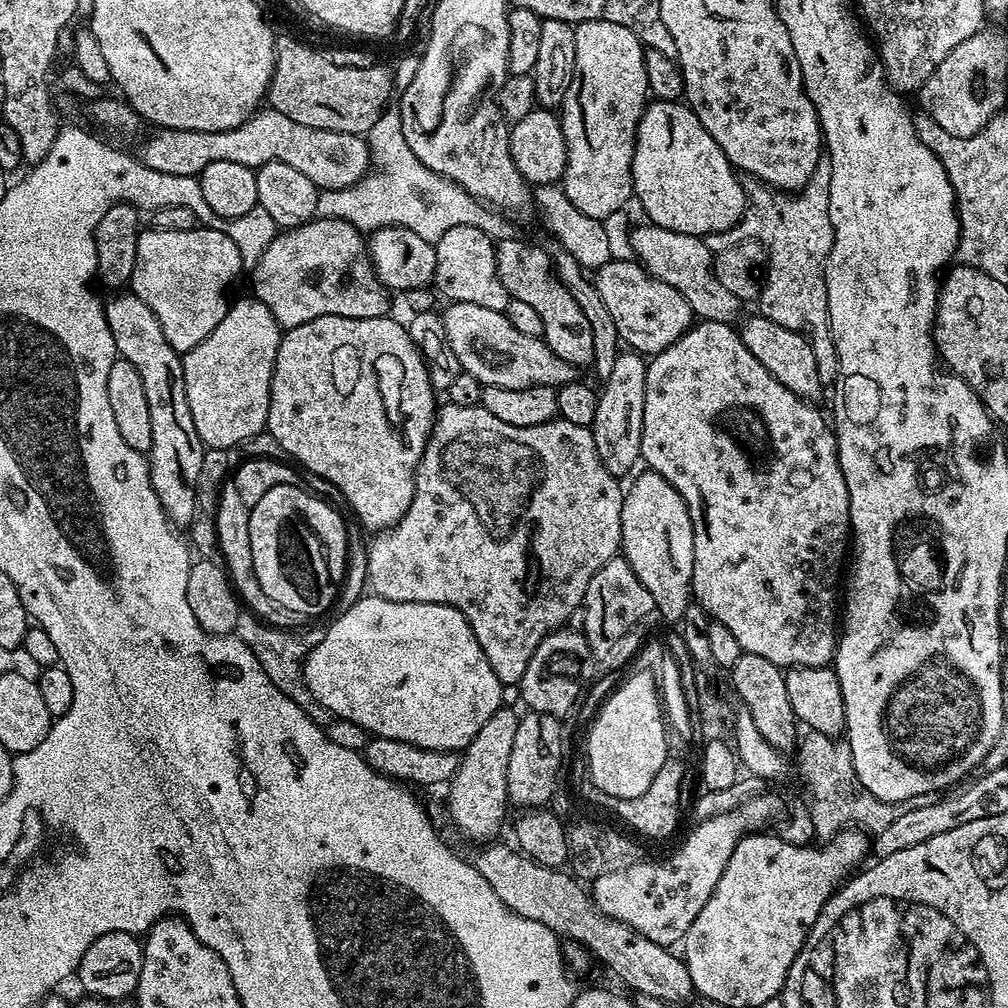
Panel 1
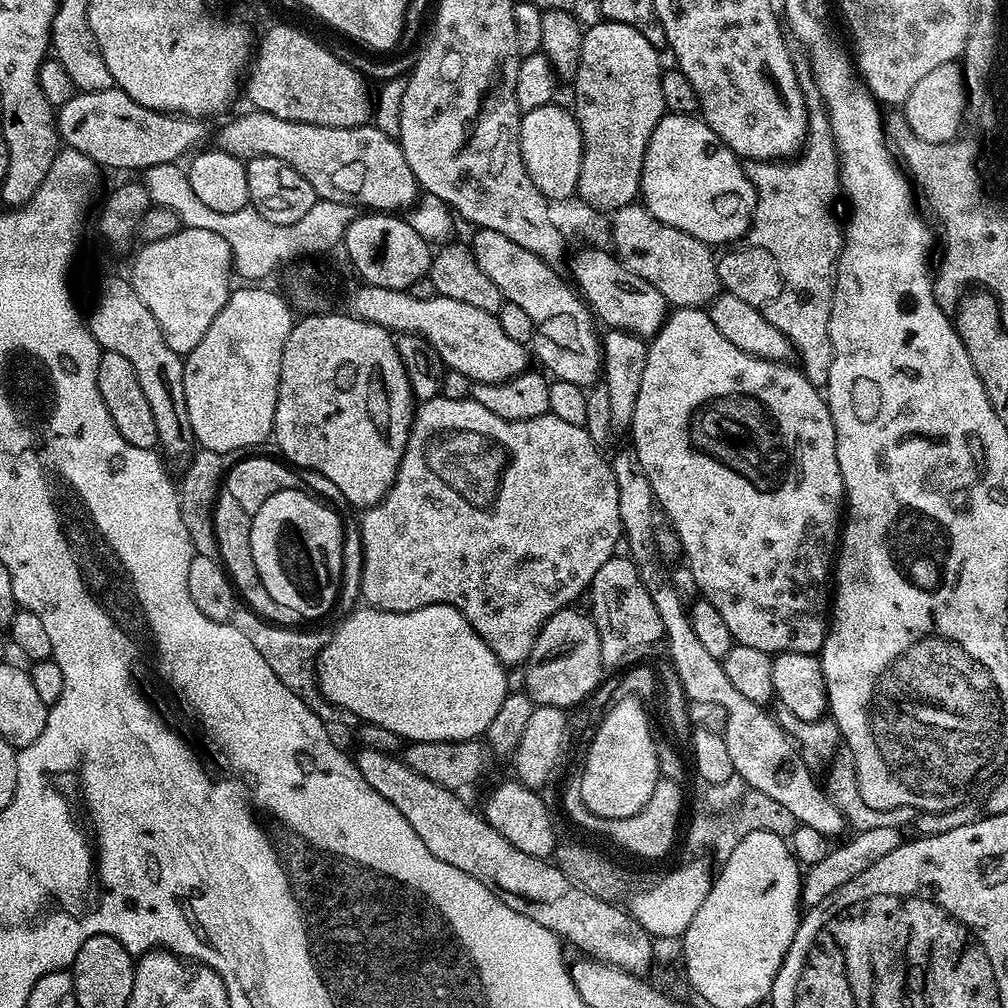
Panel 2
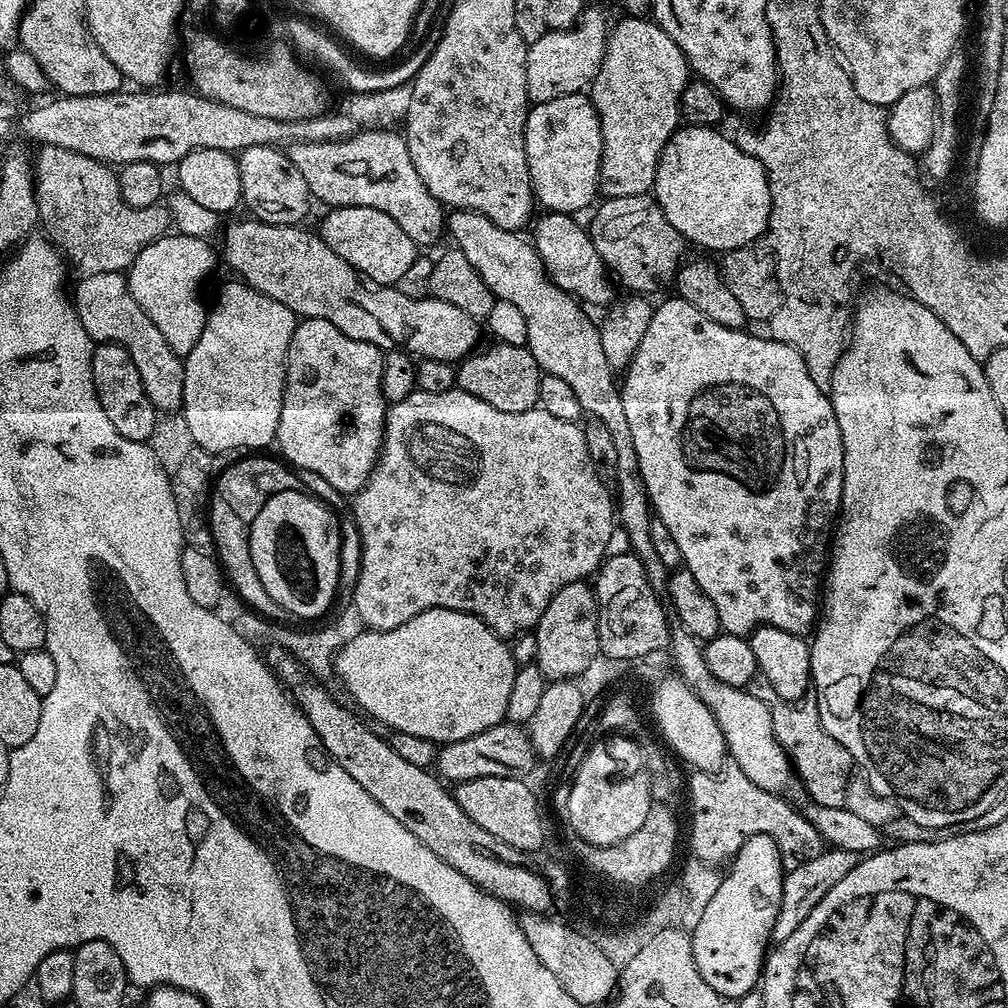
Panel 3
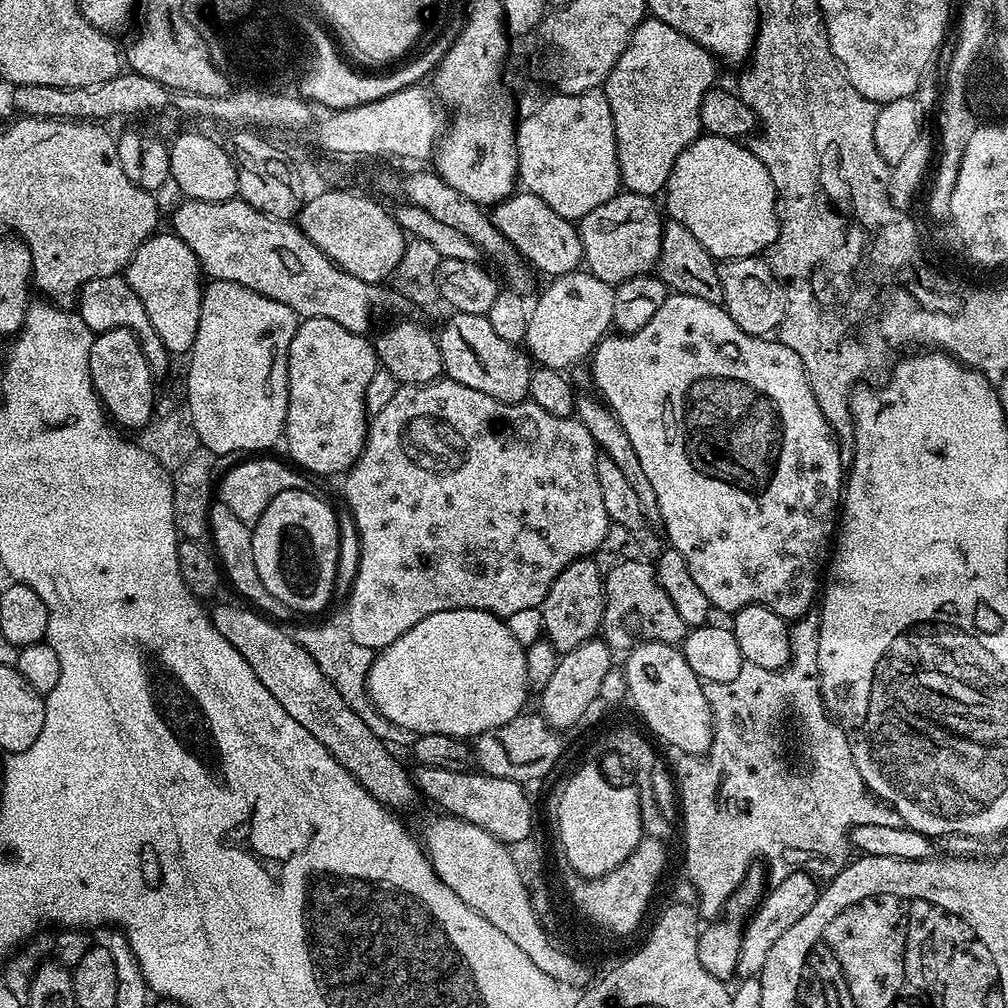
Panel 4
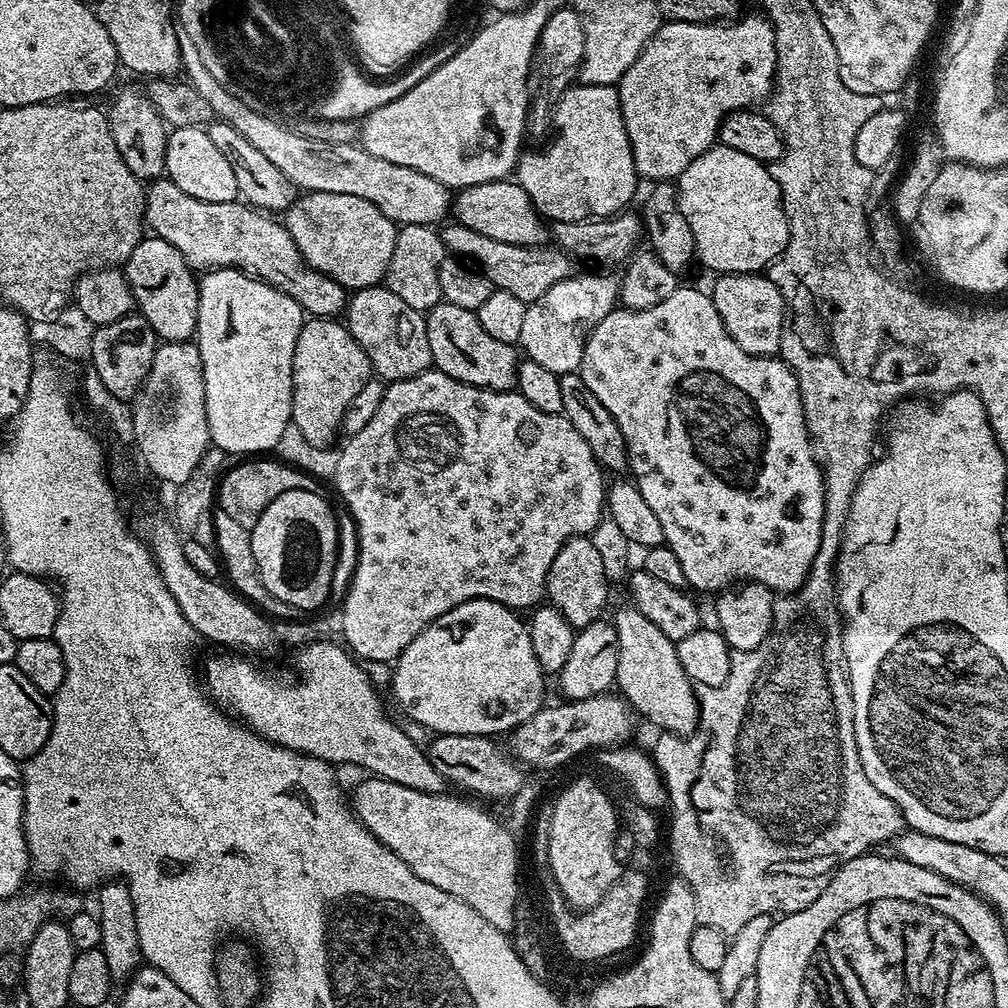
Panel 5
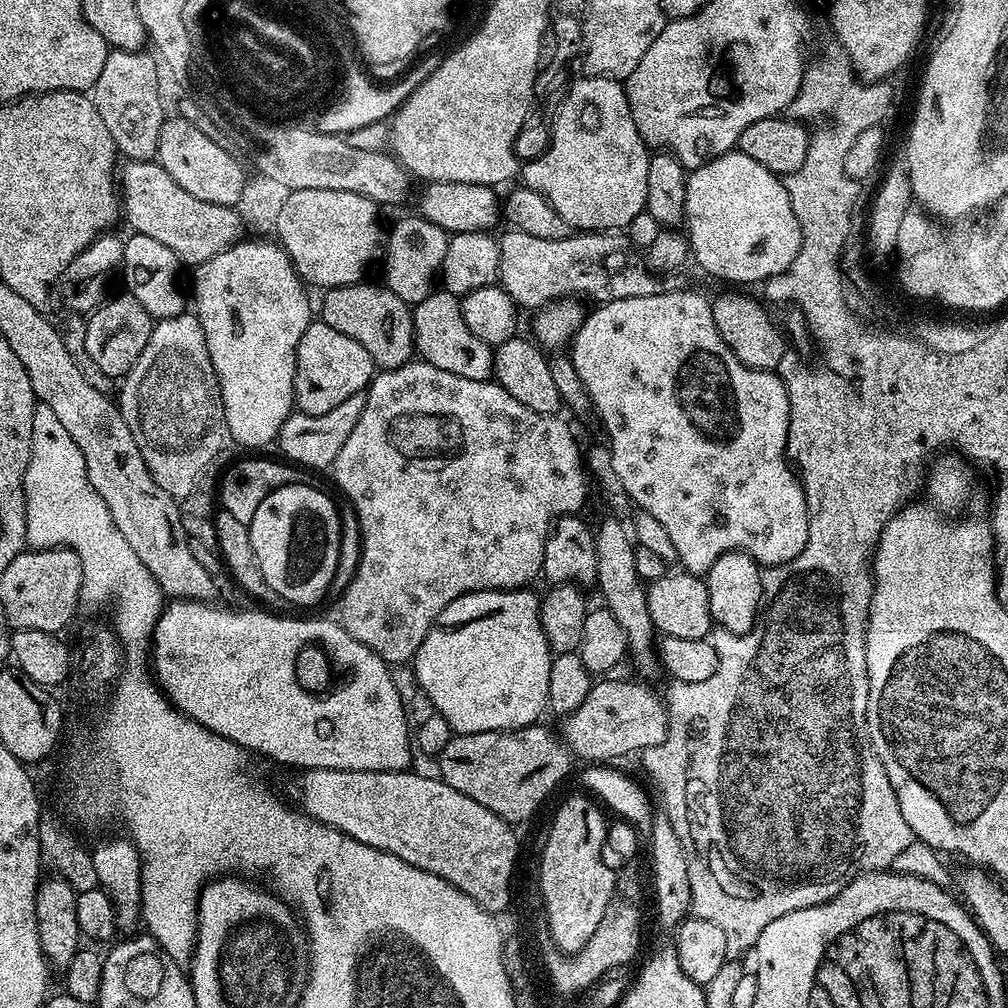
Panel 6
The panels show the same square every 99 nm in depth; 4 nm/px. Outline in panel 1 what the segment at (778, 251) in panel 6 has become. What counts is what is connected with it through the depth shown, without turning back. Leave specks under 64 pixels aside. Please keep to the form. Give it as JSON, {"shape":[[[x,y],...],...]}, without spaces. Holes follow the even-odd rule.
{"shape":[[[653,99],[645,108],[638,122],[634,162],[632,163],[632,191],[640,199],[649,221],[659,228],[674,230],[678,234],[690,234],[707,238],[715,232],[725,232],[736,227],[744,218],[746,201],[744,188],[740,185],[737,169],[722,154],[722,146],[710,138],[706,126],[698,122],[687,103],[679,100]]]}

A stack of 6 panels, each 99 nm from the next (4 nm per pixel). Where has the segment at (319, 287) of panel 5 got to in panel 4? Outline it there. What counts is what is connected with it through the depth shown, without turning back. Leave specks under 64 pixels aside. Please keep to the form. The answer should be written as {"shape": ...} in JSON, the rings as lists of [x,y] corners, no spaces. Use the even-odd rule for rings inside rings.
{"shape":[[[239,198],[222,202],[185,199],[180,203],[184,204],[178,205],[172,216],[171,231],[194,250],[201,269],[207,275],[209,272],[212,280],[238,282],[266,298],[274,298],[274,302],[282,302],[282,306],[290,306],[297,317],[330,318],[330,322],[338,322],[338,326],[346,326],[346,330],[361,334],[369,331],[367,328],[372,324],[376,308],[388,308],[394,301],[393,293],[387,287],[362,282],[362,278],[354,278],[354,274],[346,274],[346,270],[333,264],[292,220],[262,214]]]}

